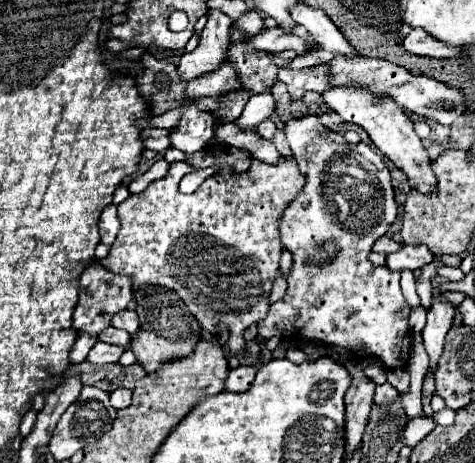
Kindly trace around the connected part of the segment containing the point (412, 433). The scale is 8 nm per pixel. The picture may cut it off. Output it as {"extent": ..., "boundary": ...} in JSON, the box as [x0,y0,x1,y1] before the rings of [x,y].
{"extent":[402,415,436,447],"boundary":[[[422,415],[422,417],[410,419],[408,425],[406,425],[406,429],[404,429],[404,439],[402,439],[404,441],[404,447],[418,445],[434,427],[436,427],[436,423],[432,421],[432,417]]]}

